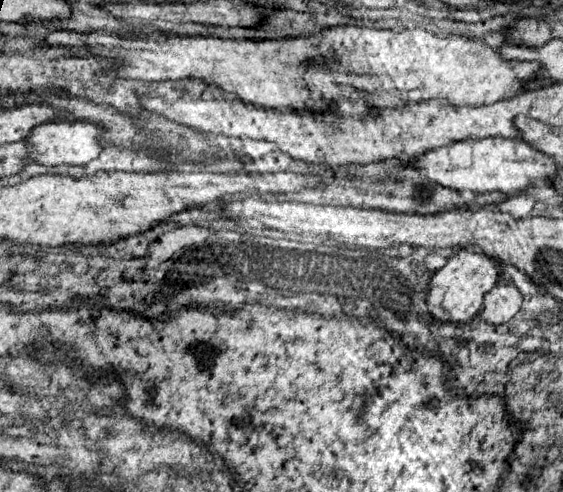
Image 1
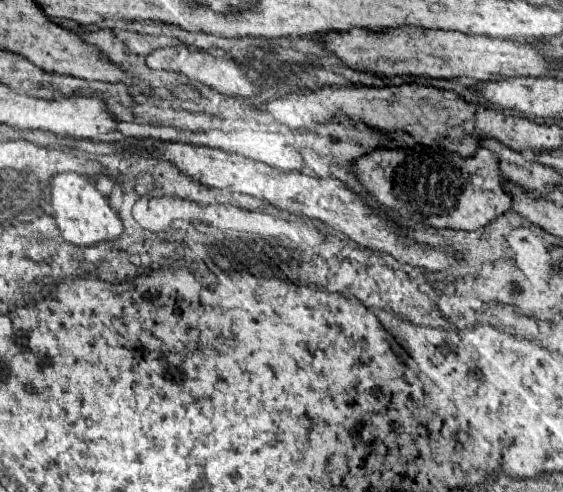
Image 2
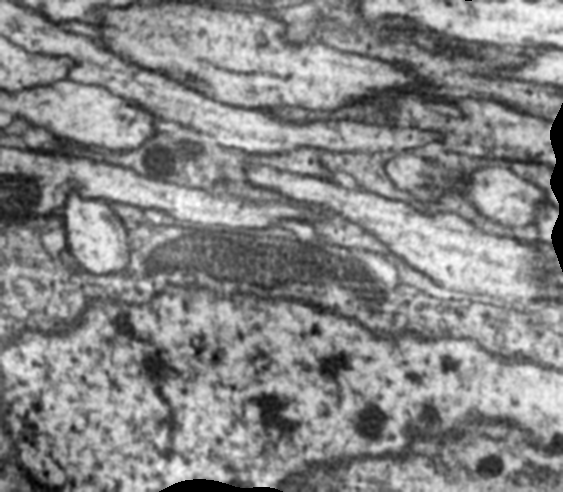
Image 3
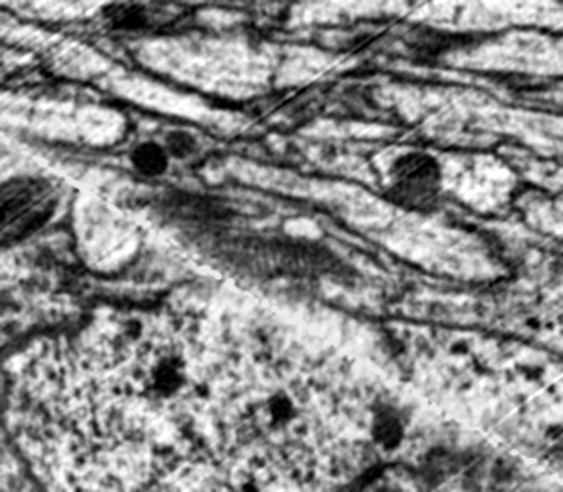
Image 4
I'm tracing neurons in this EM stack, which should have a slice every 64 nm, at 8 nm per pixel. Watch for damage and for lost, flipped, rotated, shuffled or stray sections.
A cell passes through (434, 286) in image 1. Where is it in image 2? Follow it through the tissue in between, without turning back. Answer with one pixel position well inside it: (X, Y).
(84, 217)

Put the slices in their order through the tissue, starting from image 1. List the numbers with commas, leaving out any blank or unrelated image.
1, 3, 4, 2

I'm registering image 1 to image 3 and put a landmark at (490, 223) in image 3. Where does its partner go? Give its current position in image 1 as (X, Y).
(84, 172)

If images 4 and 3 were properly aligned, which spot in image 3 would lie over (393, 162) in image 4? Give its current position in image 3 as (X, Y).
(404, 171)

